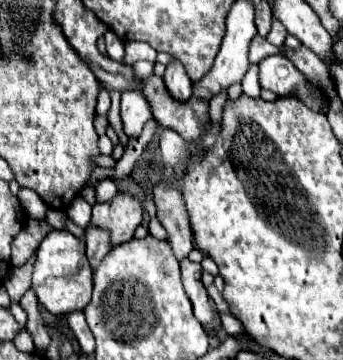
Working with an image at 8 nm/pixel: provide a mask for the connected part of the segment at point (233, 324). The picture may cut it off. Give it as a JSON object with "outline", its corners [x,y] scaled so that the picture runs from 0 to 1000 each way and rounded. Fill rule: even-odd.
{"outline":[[[638,872],[644,878],[644,900],[650,900],[650,917],[668,928],[668,933],[697,933],[708,928],[708,911],[703,911],[703,894],[691,883],[679,883],[673,872]]]}

